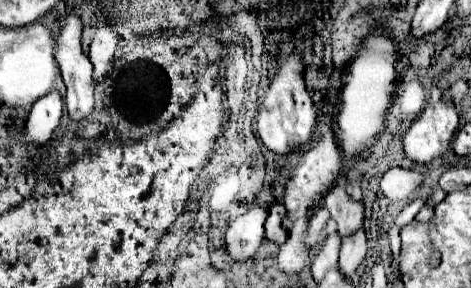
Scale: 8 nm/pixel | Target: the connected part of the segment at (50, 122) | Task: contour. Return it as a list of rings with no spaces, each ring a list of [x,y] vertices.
[[[53,90],[33,104],[27,118],[23,140],[33,144],[45,144],[51,138],[53,130],[57,128],[61,114],[63,114],[63,96],[61,92]]]

